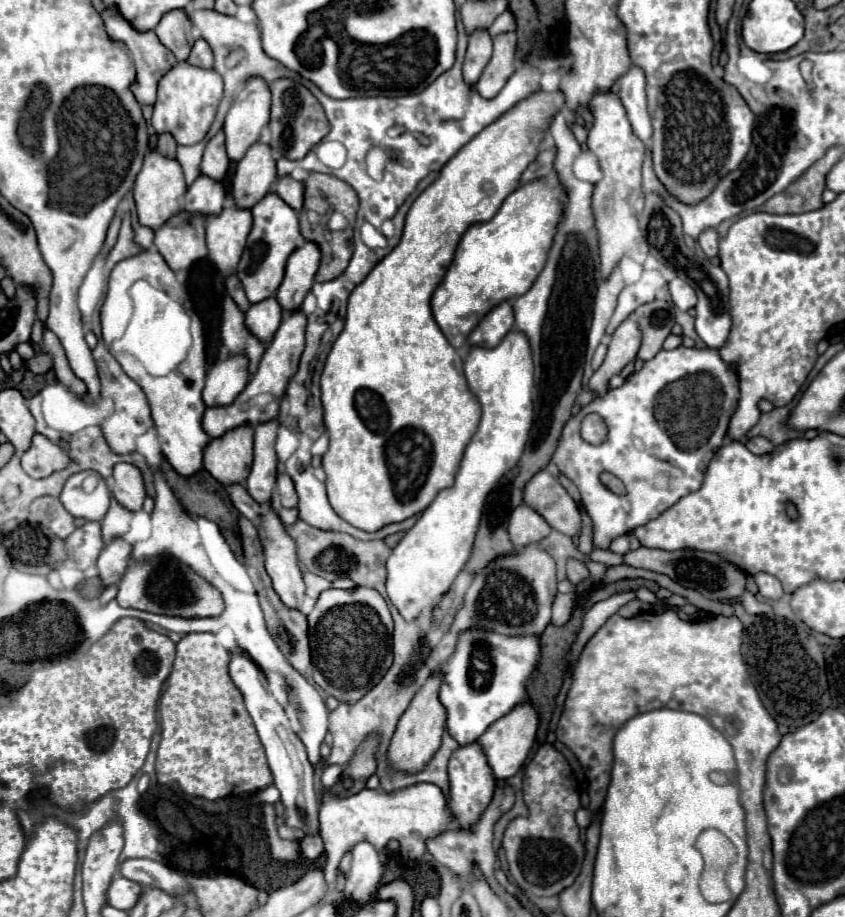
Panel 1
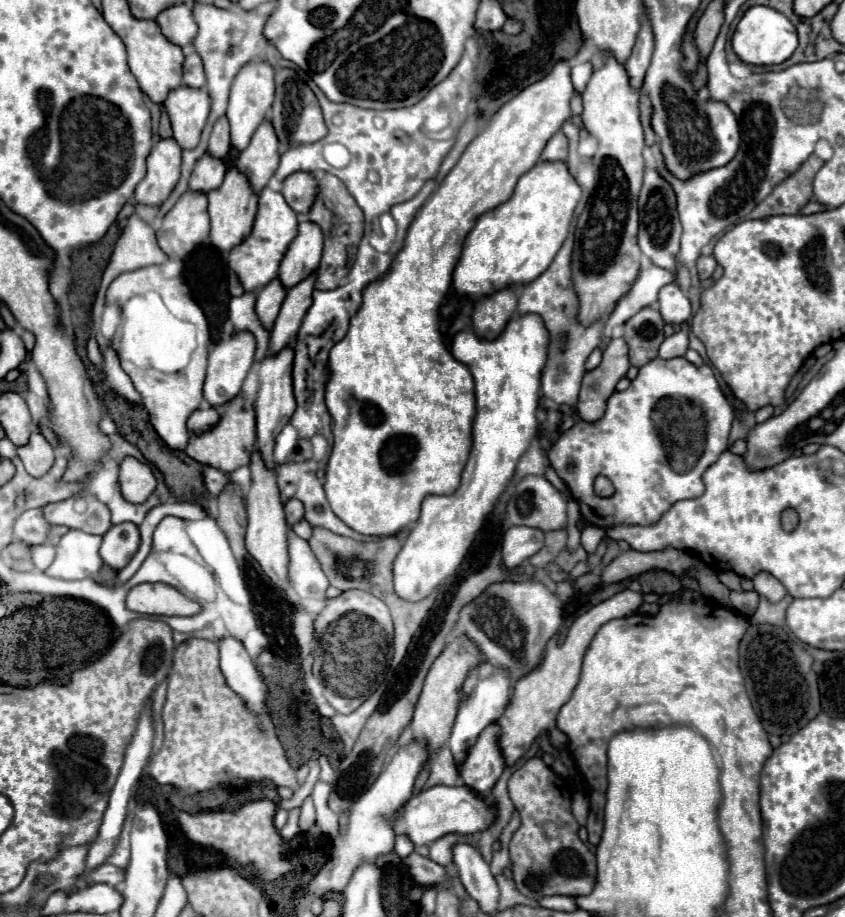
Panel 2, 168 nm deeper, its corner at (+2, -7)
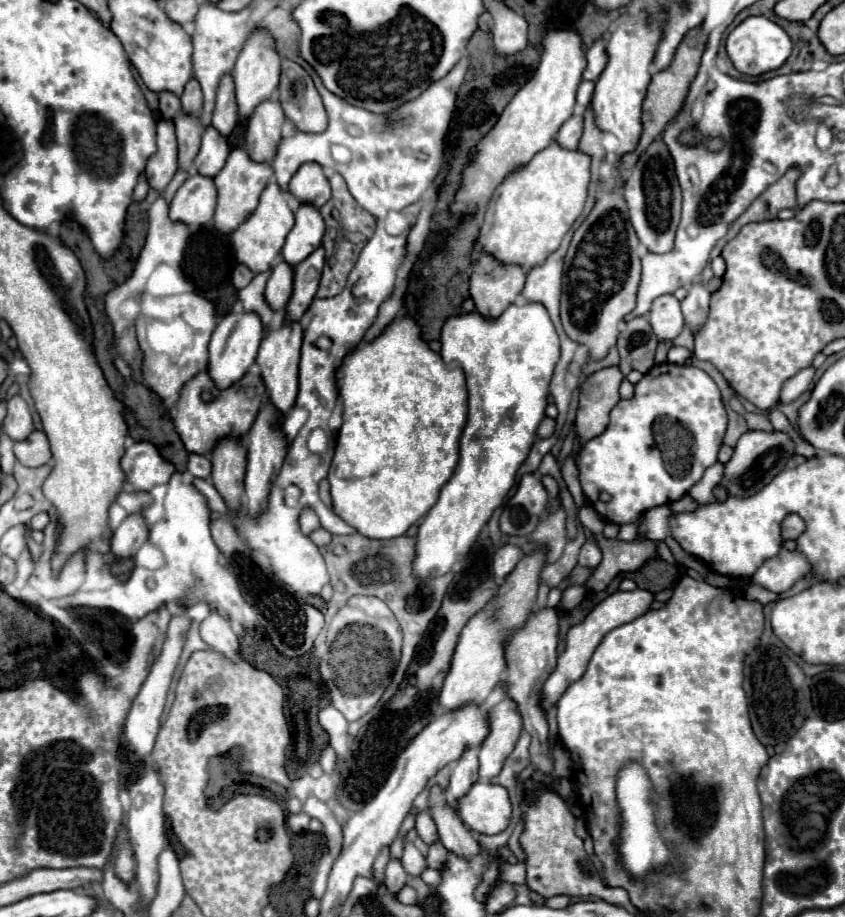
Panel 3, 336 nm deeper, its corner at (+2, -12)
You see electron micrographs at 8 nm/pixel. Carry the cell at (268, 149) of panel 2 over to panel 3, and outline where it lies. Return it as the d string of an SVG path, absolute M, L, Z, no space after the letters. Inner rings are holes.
M264 101L256 107L246 129L246 151L256 163L272 163L276 145L282 141L284 111L278 101Z

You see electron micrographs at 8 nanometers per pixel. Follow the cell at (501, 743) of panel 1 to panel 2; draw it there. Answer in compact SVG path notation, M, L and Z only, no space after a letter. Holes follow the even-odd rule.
M622 590L618 594L614 594L612 598L592 606L586 614L578 616L568 634L566 640L562 642L562 646L552 648L552 642L546 648L546 656L542 660L542 664L532 670L528 676L524 676L520 682L516 682L514 686L514 694L512 694L512 704L506 708L506 712L502 714L502 718L498 720L502 734L500 734L500 748L504 752L504 760L506 764L514 764L534 742L534 738L544 732L544 730L552 730L552 744L556 748L564 748L566 744L566 736L564 732L560 732L556 728L556 716L558 710L570 700L572 690L578 684L580 678L580 668L582 668L582 658L594 638L594 634L598 632L598 628L614 618L626 618L632 616L638 608L642 606L642 594L640 592L632 592L632 590Z

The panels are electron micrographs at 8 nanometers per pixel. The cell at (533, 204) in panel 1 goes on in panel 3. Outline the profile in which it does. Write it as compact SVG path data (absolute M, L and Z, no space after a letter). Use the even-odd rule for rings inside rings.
M552 143L550 147L534 155L534 159L524 169L506 177L504 183L494 191L480 225L480 237L476 237L472 257L476 257L480 249L484 249L484 253L492 253L496 261L504 261L504 265L520 265L524 271L542 265L548 255L552 255L560 247L562 237L570 231L572 223L582 213L588 195L588 181L590 157L580 151L566 151L560 145Z

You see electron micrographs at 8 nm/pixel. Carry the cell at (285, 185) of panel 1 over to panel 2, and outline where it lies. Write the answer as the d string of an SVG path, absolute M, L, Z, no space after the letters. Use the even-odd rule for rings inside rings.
M294 172L284 180L282 194L294 212L308 214L318 196L318 180L312 172Z

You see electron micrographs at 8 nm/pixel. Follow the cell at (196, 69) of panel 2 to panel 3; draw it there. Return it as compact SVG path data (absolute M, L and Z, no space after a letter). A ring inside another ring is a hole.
M194 77L184 87L184 93L182 93L180 99L182 99L182 111L184 113L200 115L200 111L202 111L202 89L200 89L200 83Z

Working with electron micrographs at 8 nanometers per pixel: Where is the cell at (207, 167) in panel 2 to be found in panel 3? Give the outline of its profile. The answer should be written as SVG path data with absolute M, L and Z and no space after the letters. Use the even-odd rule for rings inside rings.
M208 127L202 135L202 147L194 159L194 165L200 175L216 177L216 173L220 173L220 169L224 167L228 153L230 149L226 137L222 137L214 127Z

